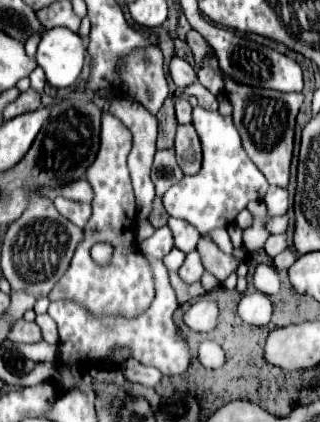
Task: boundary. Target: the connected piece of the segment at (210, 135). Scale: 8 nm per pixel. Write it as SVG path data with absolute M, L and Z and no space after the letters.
M193 107L193 127L201 139L203 165L197 175L183 177L163 195L163 207L171 217L181 217L199 233L209 233L217 227L233 225L237 213L253 199L263 199L267 193L267 179L247 157L241 137L231 117L221 117L217 111Z

